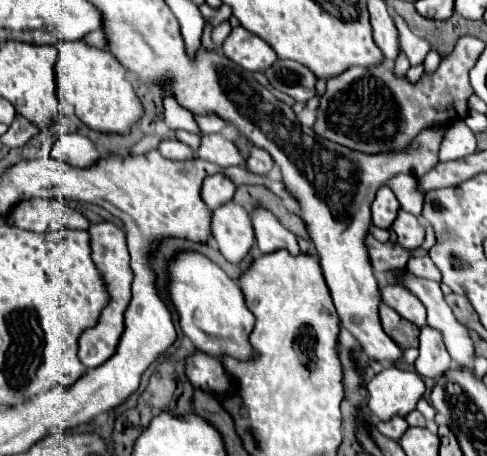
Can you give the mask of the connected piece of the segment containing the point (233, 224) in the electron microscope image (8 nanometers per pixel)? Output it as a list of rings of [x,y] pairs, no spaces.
[[[234,202],[214,210],[212,234],[218,250],[232,264],[240,264],[256,244],[250,214]]]

